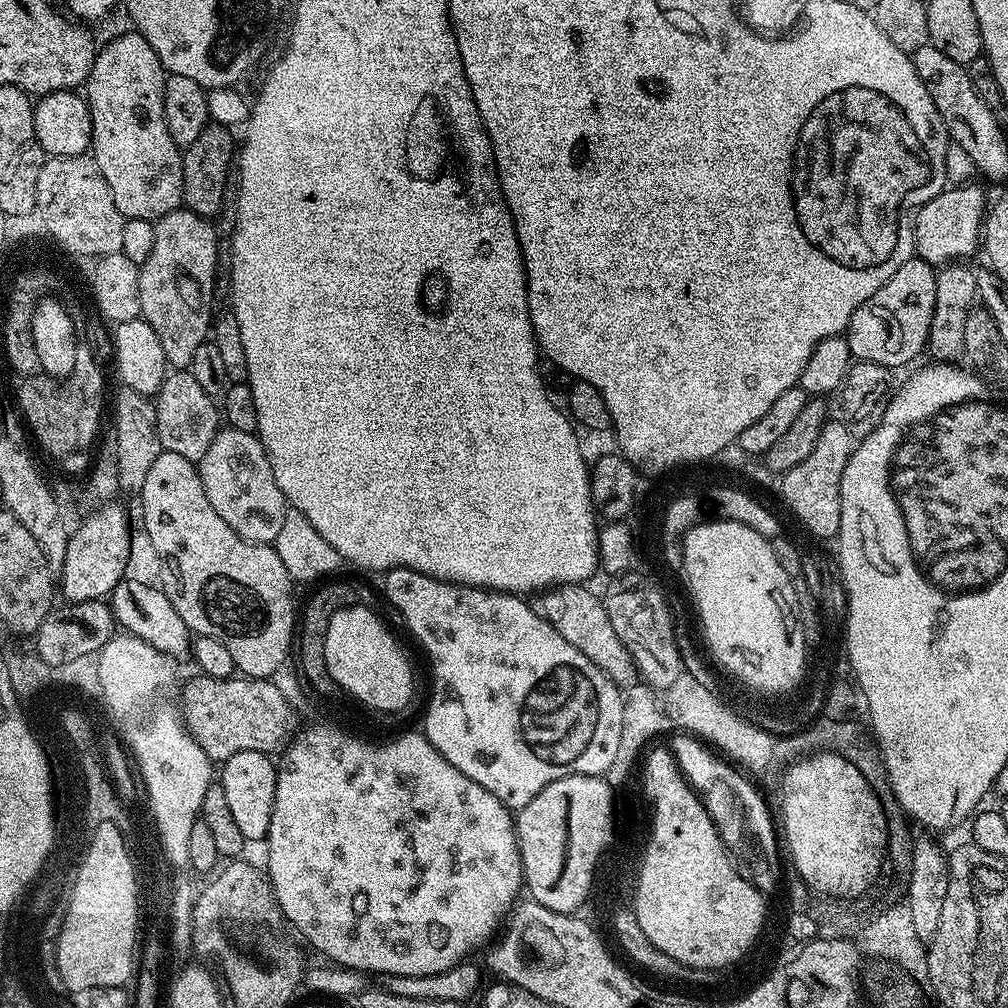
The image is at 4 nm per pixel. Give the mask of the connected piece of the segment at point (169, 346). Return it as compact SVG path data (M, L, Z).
M184 206L160 217L155 221L154 250L150 252L150 258L146 258L146 262L139 265L140 316L147 324L154 326L154 334L158 334L162 350L166 350L169 365L176 370L191 369L198 346L202 346L209 339L210 329L214 324L212 291L216 288L216 255L220 252L220 244L216 241L212 224L211 219L204 219Z

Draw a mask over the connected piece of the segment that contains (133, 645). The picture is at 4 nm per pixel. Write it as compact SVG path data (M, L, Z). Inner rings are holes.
M125 632L113 636L101 651L104 653L102 678L104 678L106 695L112 702L114 710L124 720L125 731L121 734L121 739L129 747L135 760L150 809L153 812L160 844L171 867L185 867L188 864L190 852L190 835L199 820L202 799L206 796L206 790L214 782L214 762L192 735L181 705L178 702L176 704L174 700L176 692L175 661L140 637Z

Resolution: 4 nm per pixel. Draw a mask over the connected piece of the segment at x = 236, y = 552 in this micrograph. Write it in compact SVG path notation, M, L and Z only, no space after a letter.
M161 451L158 458L154 458L154 466L150 466L150 474L146 474L146 486L142 486L142 490L138 494L138 500L144 507L144 526L146 537L152 544L152 551L156 552L160 557L163 567L166 569L166 591L168 597L172 599L174 610L178 610L178 614L182 618L182 622L186 622L186 626L196 636L209 636L210 638L218 638L218 642L222 642L222 646L226 646L226 650L230 650L230 654L234 657L237 669L245 677L248 678L272 678L275 672L284 664L284 659L288 656L288 651L294 648L294 633L298 628L298 604L296 608L296 600L292 597L292 587L294 581L290 573L282 564L282 560L276 553L272 544L251 544L249 540L244 540L234 530L230 530L230 526L226 526L226 522L222 522L222 518L218 518L218 510L214 510L214 506L208 497L208 491L204 489L204 483L200 477L199 467L193 461L182 458L182 454L174 454L173 452Z

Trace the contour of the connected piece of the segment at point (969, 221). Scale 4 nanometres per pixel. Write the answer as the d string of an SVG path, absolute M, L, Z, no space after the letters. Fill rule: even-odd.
M976 184L952 187L945 187L944 191L930 198L930 202L926 202L916 211L914 252L919 259L933 266L967 261L967 256L974 255L976 248L978 252L982 244L982 229L986 219L983 190Z

